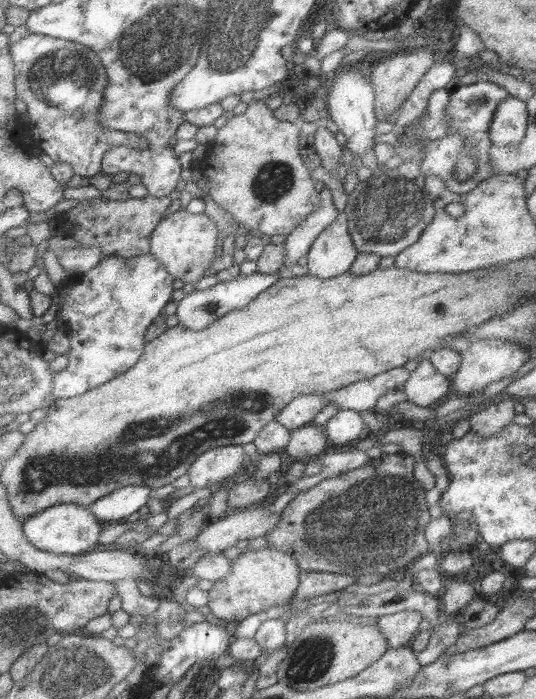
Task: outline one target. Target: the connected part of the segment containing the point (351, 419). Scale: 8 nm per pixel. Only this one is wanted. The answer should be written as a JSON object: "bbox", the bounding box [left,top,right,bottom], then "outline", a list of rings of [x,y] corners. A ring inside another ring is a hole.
{"bbox":[327,410,368,445],"outline":[[[353,410],[340,411],[333,416],[327,426],[327,437],[337,445],[347,444],[351,440],[363,439],[368,436],[367,427],[359,412]]]}

